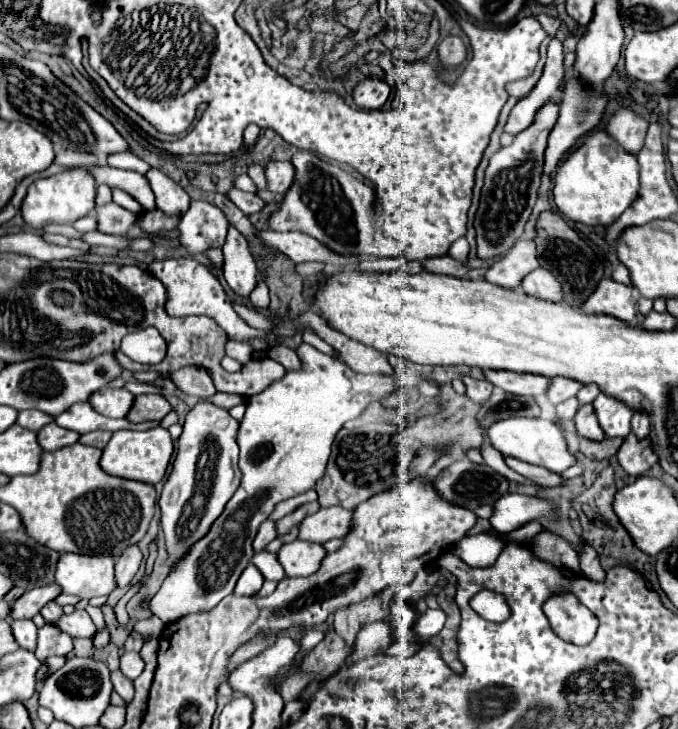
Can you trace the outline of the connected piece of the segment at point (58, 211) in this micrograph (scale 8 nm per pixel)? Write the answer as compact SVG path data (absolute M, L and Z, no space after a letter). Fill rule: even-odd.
M74 167L68 171L62 171L52 177L44 177L34 181L28 187L28 195L22 201L22 219L36 231L40 231L44 225L50 223L74 223L76 219L88 215L94 209L94 197L96 197L96 181L94 177L82 169Z

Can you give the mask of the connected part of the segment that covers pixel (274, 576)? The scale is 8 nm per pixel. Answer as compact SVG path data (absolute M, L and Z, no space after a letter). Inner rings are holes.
M266 551L256 553L252 557L252 563L258 567L258 571L264 575L266 581L280 581L280 579L284 579L284 569L280 567L280 563L278 563L274 553L266 553Z

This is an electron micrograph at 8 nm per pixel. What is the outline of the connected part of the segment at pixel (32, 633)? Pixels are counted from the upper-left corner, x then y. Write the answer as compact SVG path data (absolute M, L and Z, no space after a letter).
M24 619L24 621L12 621L12 633L14 633L16 643L22 649L34 651L34 647L36 647L36 625L34 625L32 619L30 621L28 619Z

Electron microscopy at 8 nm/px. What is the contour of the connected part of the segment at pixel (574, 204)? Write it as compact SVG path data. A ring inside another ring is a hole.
M596 129L586 135L584 143L568 155L554 175L554 203L558 211L584 225L612 225L636 199L640 165L634 155L628 155L616 141L608 139L604 129Z

